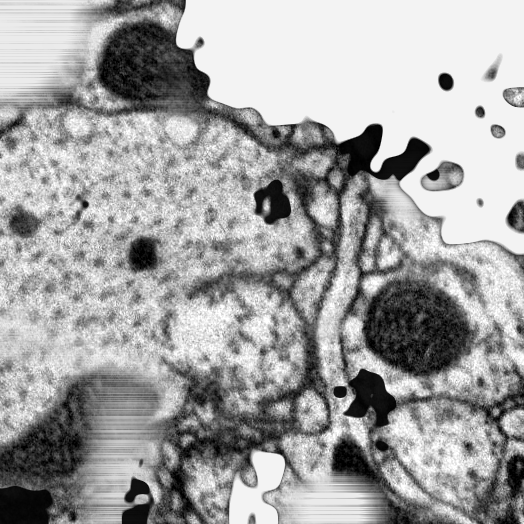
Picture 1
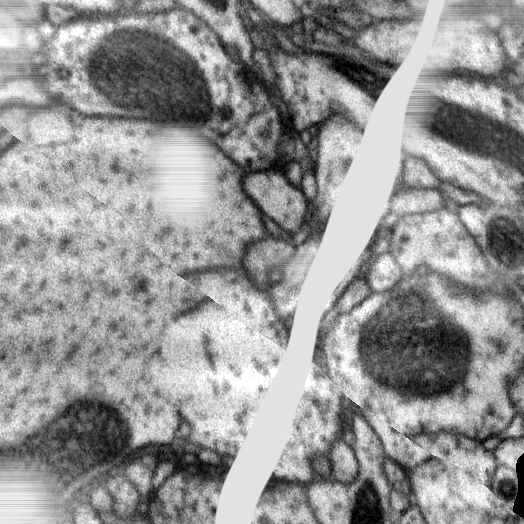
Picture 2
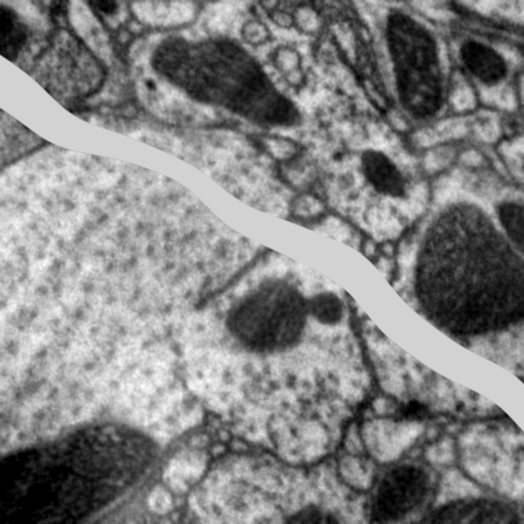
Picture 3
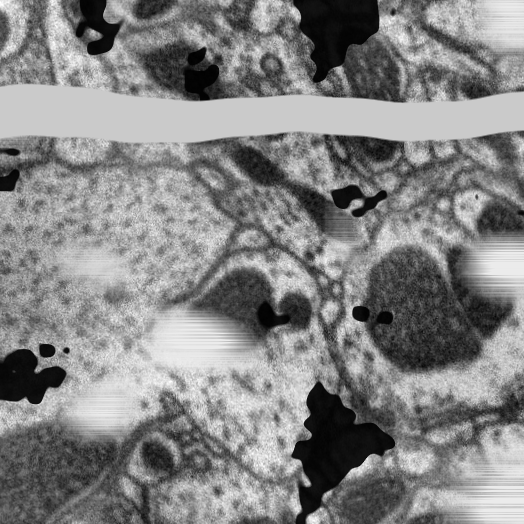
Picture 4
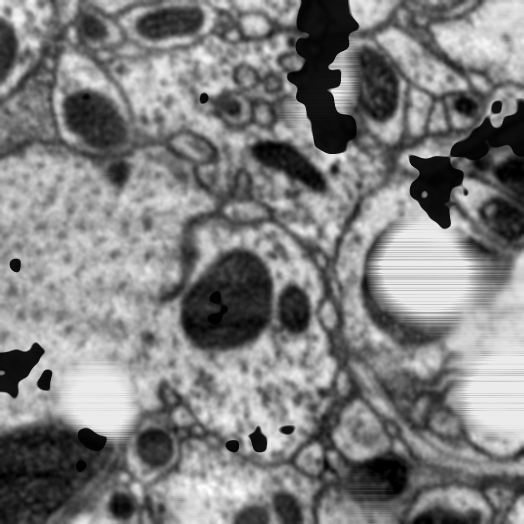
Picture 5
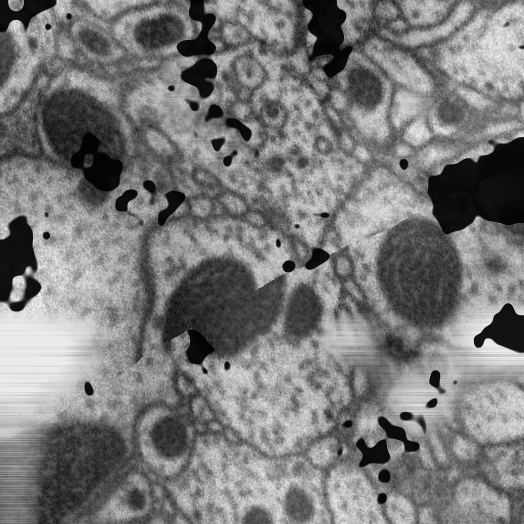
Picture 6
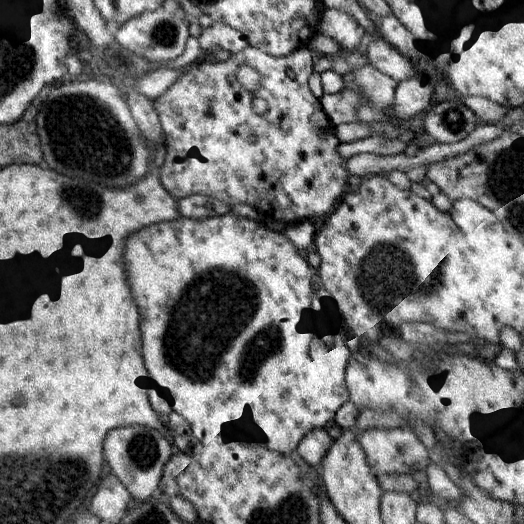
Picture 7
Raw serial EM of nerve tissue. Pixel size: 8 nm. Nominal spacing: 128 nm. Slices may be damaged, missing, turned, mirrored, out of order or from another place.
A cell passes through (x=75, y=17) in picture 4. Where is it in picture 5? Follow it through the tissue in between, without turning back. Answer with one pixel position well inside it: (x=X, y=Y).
(x=98, y=31)

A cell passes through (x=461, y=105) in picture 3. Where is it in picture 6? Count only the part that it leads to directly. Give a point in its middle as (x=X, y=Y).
(x=406, y=106)

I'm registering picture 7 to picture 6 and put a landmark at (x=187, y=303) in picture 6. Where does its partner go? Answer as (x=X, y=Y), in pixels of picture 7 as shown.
(x=187, y=307)

